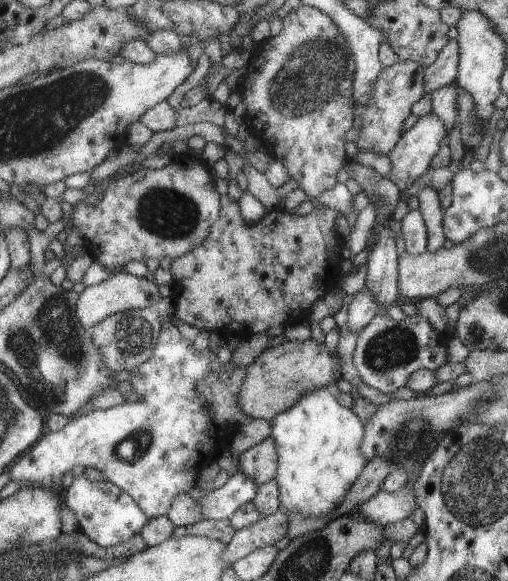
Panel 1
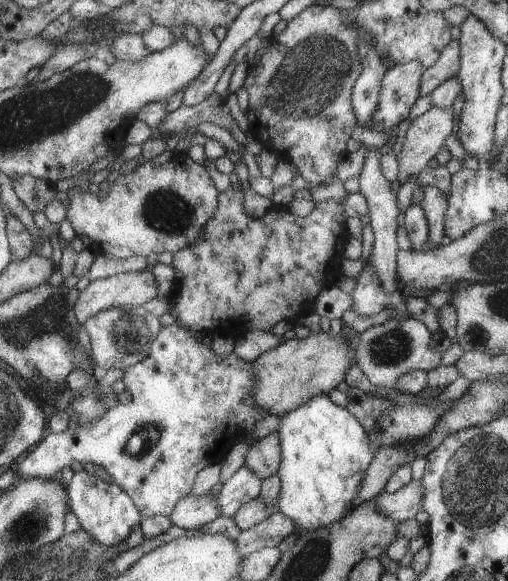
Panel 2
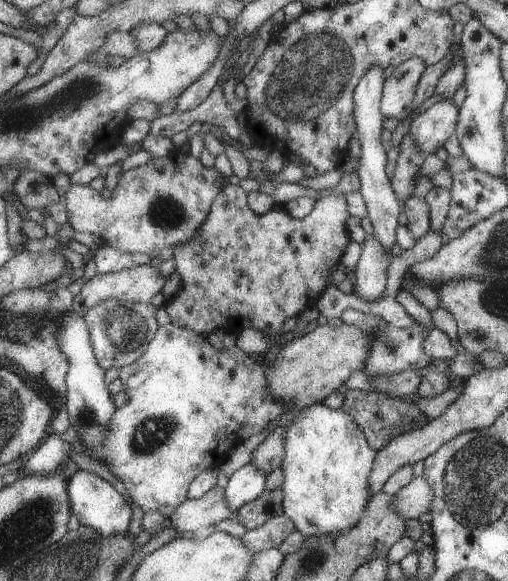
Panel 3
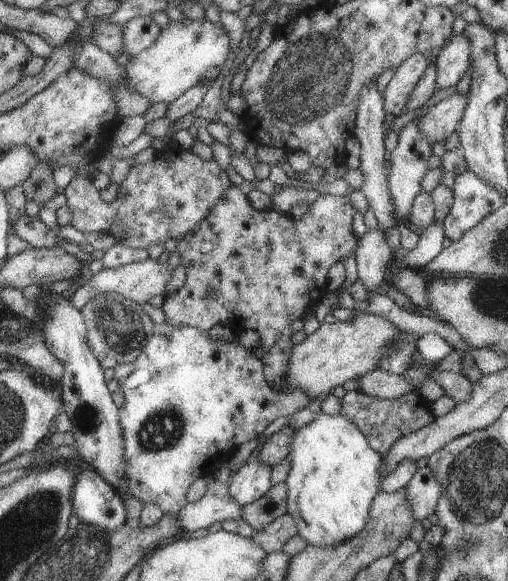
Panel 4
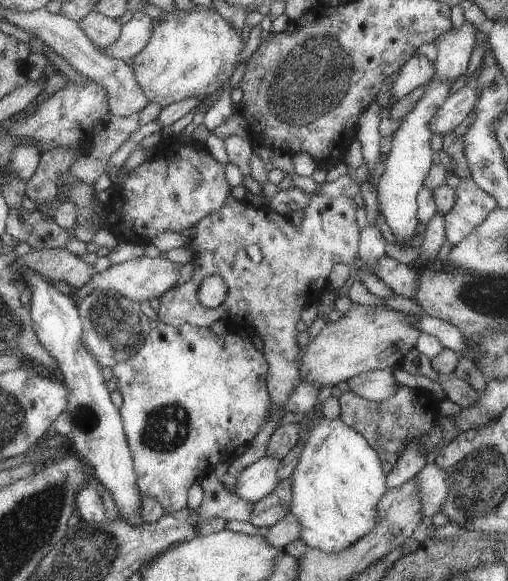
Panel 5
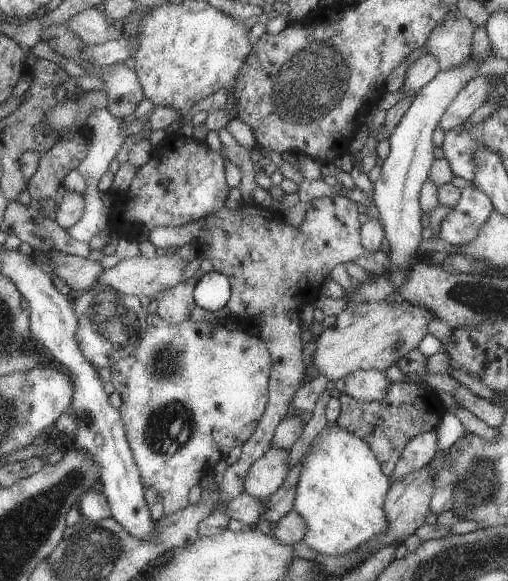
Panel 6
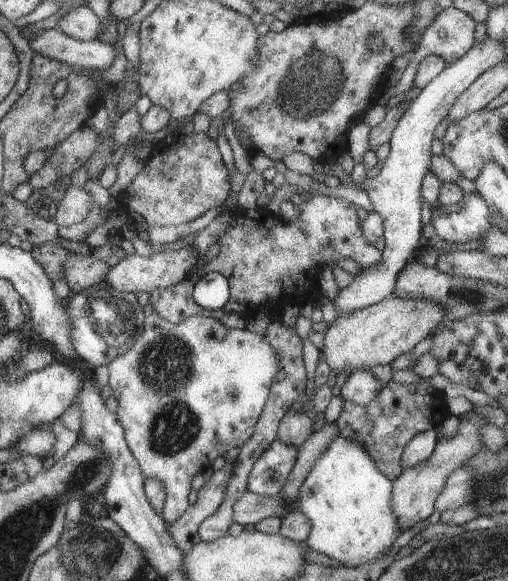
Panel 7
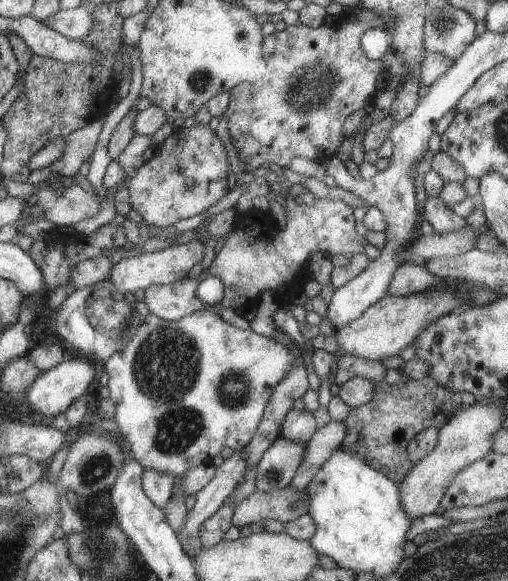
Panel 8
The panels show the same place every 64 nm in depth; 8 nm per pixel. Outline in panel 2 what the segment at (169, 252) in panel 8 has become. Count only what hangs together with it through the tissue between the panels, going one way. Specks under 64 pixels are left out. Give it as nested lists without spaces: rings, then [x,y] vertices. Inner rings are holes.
[[[150,271],[117,273],[102,279],[89,281],[83,290],[78,292],[78,298],[73,302],[73,311],[77,314],[79,323],[84,323],[87,317],[96,315],[111,307],[136,307],[157,298],[158,283]]]

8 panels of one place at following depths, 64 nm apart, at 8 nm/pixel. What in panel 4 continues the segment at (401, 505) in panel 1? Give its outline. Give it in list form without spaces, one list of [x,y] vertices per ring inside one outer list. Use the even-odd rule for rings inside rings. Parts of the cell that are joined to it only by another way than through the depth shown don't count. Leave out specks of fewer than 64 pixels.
[[[427,466],[418,468],[405,486],[415,519],[423,519],[435,512],[437,499],[442,496],[442,486]]]

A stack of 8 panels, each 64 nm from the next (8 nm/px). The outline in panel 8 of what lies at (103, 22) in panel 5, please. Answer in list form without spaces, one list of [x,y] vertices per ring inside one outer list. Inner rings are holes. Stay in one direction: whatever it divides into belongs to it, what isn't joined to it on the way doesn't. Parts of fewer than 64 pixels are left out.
[[[83,6],[71,10],[57,10],[41,22],[46,28],[59,32],[65,38],[83,40],[91,30],[91,11]]]

